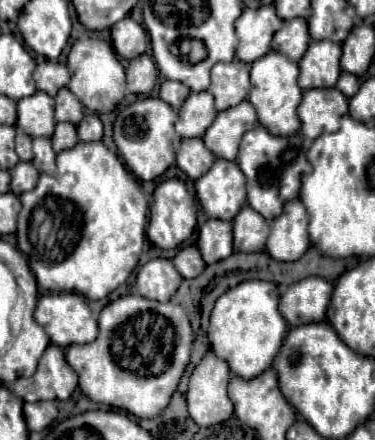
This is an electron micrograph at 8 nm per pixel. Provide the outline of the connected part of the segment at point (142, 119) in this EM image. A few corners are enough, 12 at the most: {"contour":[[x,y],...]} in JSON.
{"contour":[[142,98],[118,114],[114,142],[140,180],[174,162],[178,112]]}

